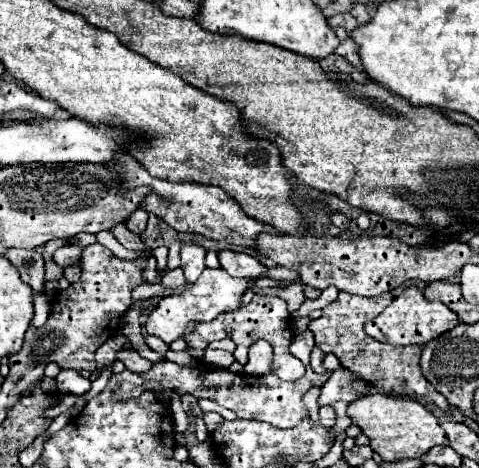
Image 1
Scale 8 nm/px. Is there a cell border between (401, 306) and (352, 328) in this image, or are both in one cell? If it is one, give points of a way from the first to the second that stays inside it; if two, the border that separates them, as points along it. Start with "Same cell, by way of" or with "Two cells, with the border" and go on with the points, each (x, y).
Two cells, with the border (395, 298), (378, 317), (365, 322), (364, 331), (372, 339), (392, 344), (396, 347), (421, 346)

